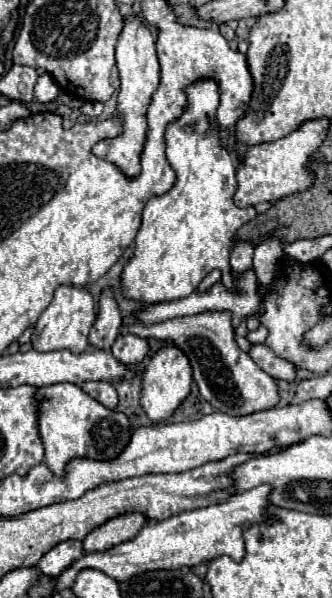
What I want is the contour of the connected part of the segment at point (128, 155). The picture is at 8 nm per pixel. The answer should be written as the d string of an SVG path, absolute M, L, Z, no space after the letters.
M132 17L126 21L118 45L116 45L116 63L118 63L118 71L120 71L120 93L118 93L118 101L116 101L116 117L122 123L122 133L118 137L112 139L102 139L92 147L92 153L112 165L116 165L126 177L136 177L142 169L140 165L140 155L142 155L142 147L146 141L146 109L152 101L154 91L160 85L160 65L158 65L158 57L156 57L156 49L154 49L154 37L150 35L148 27L138 19Z

